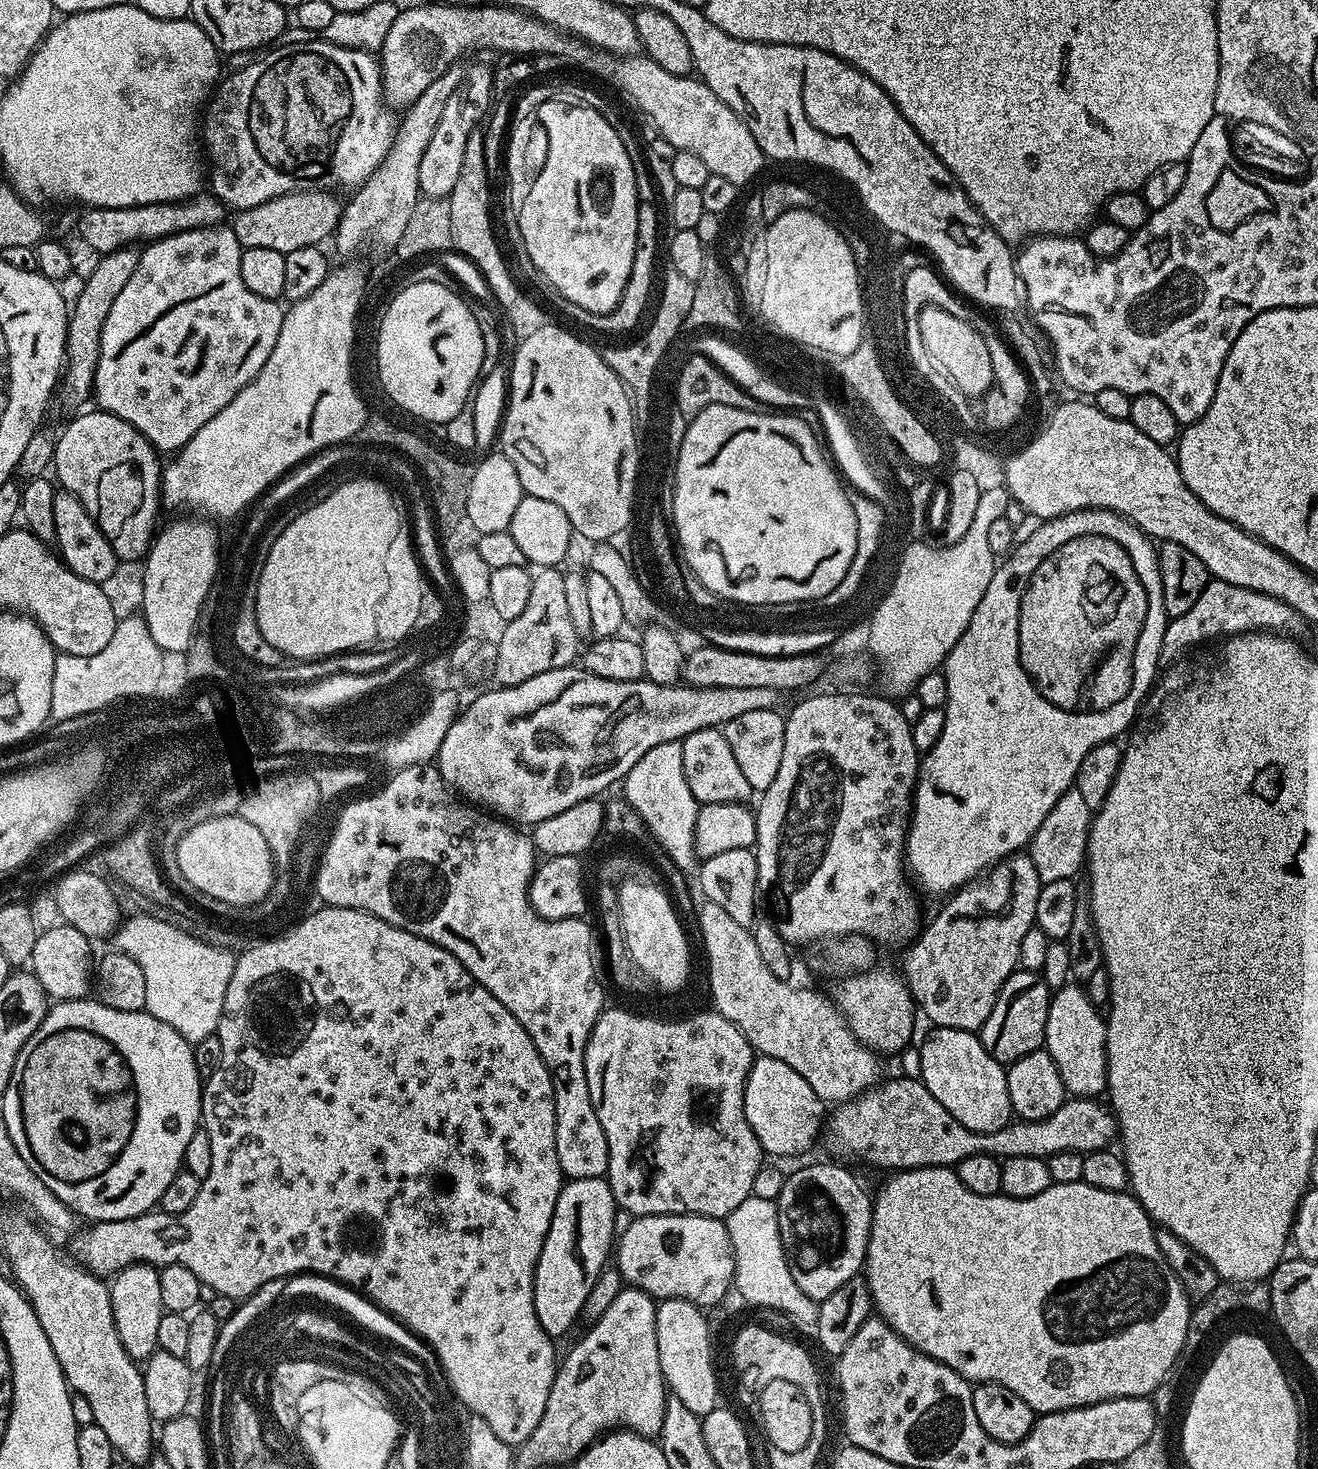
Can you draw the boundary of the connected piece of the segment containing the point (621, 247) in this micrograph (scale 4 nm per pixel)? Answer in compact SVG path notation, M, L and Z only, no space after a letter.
M551 98L544 101L542 115L544 124L547 125L547 136L550 138L551 156L549 165L544 168L543 176L534 178L534 184L530 188L530 194L526 197L523 209L518 213L520 219L520 240L524 243L522 252L529 256L535 271L545 276L558 291L564 295L563 299L580 306L584 310L594 313L612 312L619 304L619 300L626 290L626 282L630 278L630 270L634 266L634 254L636 253L636 239L638 238L638 210L642 201L635 188L635 168L631 164L630 156L623 145L617 125L602 116L596 109L592 109L581 102L571 102L567 104L564 100Z

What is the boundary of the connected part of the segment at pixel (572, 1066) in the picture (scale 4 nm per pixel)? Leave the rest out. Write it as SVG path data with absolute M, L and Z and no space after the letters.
M429 764L410 765L406 768L393 771L391 773L392 781L385 786L381 792L376 792L373 796L364 796L361 800L356 800L353 804L348 804L340 812L340 817L336 820L336 829L332 832L332 837L328 840L328 845L324 848L324 853L320 856L320 869L316 872L316 892L321 896L325 905L333 908L361 908L364 912L374 914L378 918L382 918L382 922L390 922L394 926L398 926L402 930L406 930L410 934L418 934L422 938L426 938L430 942L434 942L438 946L442 946L446 950L450 950L450 954L454 954L454 958L458 958L458 962L462 962L462 966L466 966L468 973L473 976L478 983L486 986L486 990L490 990L490 994L494 994L494 998L498 998L498 1002L502 1002L502 1006L506 1006L506 1010L510 1010L510 1014L514 1014L514 1018L518 1018L518 1022L522 1022L522 1026L526 1030L526 1034L530 1034L530 1038L534 1042L534 1046L538 1050L538 1054L542 1058L544 1065L548 1067L548 1072L552 1075L552 1085L554 1086L554 1098L556 1099L556 1149L558 1150L558 1162L560 1169L564 1172L568 1180L581 1180L582 1178L598 1178L604 1176L608 1171L608 1147L606 1146L606 1134L602 1134L602 1122L598 1122L598 1114L594 1114L594 1102L590 1102L590 1086L586 1086L586 1066L584 1065L584 1055L586 1054L586 1046L588 1039L592 1033L594 1022L600 1017L600 1013L606 1007L604 1001L604 992L600 989L600 984L596 981L596 964L592 961L592 928L587 924L587 919L577 918L575 920L547 920L542 918L532 909L532 903L528 901L528 887L532 881L532 873L538 867L538 853L536 845L532 843L527 835L524 836L519 827L513 826L509 821L503 818L497 818L495 815L489 814L487 811L481 810L479 807L473 806L471 803L465 802L459 795L453 794L448 785L445 784L443 778L440 777L439 767Z

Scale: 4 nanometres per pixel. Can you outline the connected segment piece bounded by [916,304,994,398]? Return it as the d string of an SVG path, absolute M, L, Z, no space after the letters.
M937 304L925 305L916 317L918 328L923 329L924 341L929 351L948 368L949 372L952 372L957 384L964 388L960 396L983 397L992 384L994 366L990 366L990 350L986 350L986 342L975 323L967 324L964 316L950 314L945 308L939 308Z

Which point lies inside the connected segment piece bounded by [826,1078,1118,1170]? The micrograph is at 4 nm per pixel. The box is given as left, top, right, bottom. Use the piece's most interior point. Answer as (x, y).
(901, 1125)

